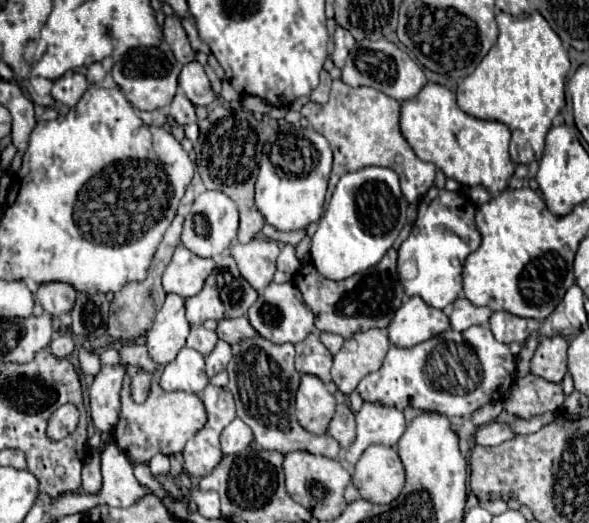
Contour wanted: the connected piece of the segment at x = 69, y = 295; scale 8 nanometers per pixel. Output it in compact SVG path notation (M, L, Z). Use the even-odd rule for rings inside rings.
M51 282L51 284L39 286L37 298L39 298L41 306L45 308L45 312L49 312L53 318L59 318L61 314L67 314L73 310L75 294L77 292L69 284Z

